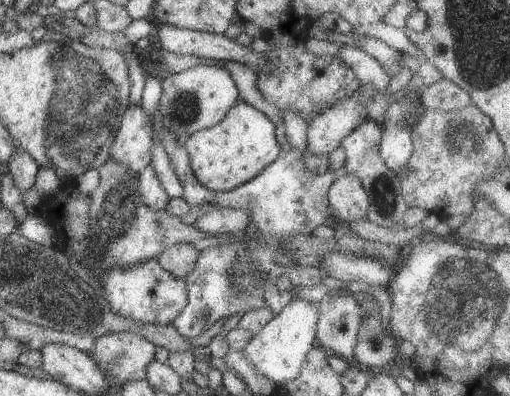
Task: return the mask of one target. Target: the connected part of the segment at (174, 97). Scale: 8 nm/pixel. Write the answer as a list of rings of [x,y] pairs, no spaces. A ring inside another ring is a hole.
[[[195,66],[179,73],[173,73],[162,80],[163,89],[159,109],[163,117],[163,126],[175,136],[187,132],[188,135],[198,130],[209,128],[222,121],[227,111],[240,100],[238,88],[232,75],[217,66]]]

